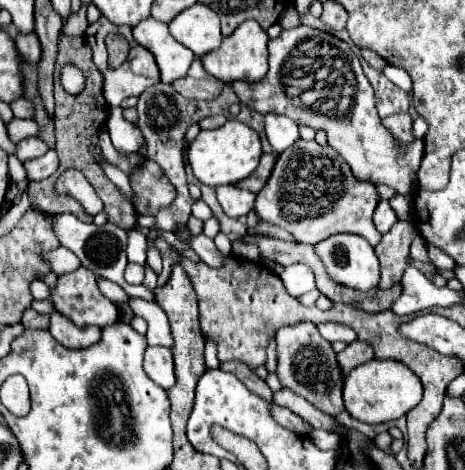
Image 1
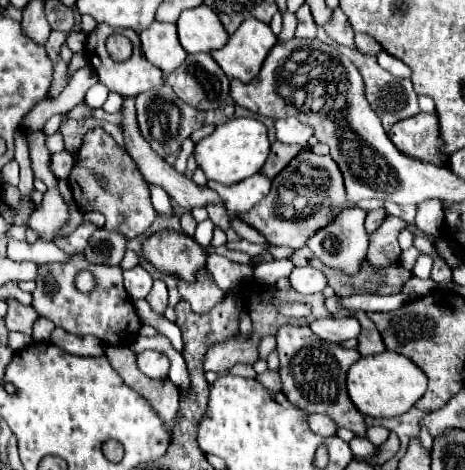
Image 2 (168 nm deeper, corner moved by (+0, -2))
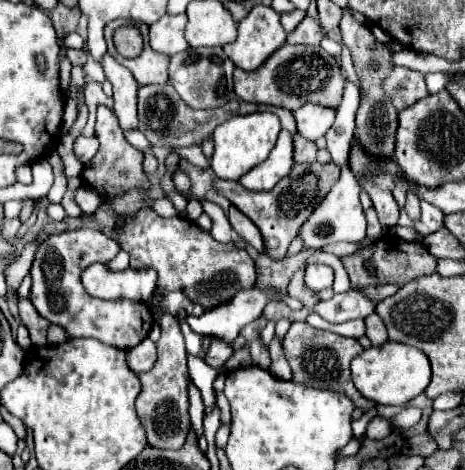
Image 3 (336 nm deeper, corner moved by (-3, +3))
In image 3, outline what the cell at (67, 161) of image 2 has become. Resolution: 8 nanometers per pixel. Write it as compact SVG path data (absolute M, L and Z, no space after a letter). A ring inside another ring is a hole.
M78 136L74 140L74 152L82 164L88 164L94 158L94 154L98 152L96 136Z

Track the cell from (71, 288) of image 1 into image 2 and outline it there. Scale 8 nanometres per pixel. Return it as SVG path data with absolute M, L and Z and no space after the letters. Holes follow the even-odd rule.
M77 253L69 263L41 265L35 283L37 289L33 291L33 307L41 317L51 319L57 327L63 327L73 335L95 335L107 345L131 343L137 337L141 323L129 295L125 293L121 267L105 269L105 265L89 265L81 253ZM81 271L89 271L95 277L95 289L91 293L81 293L75 287L75 277Z

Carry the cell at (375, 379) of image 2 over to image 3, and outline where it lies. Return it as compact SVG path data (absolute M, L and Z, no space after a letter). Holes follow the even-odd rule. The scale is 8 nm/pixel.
M386 342L382 346L364 350L352 360L352 380L364 398L376 404L402 406L426 390L426 384L430 382L430 360L422 350L414 346Z

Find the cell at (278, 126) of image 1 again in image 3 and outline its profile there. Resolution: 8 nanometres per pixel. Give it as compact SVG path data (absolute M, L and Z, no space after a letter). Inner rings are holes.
M304 104L294 112L294 118L298 122L298 132L308 140L322 138L336 118L336 108L320 106L320 104Z

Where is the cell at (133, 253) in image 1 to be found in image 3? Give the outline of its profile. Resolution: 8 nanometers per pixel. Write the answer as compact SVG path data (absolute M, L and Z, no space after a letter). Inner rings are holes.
M120 250L112 260L106 262L106 268L108 268L110 272L122 272L122 270L126 270L126 268L128 268L128 252Z

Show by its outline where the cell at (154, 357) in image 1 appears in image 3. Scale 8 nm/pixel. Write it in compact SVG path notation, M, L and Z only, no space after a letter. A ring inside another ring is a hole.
M146 338L136 348L126 352L126 362L134 372L148 372L154 366L154 360L156 360L156 344L150 338Z

